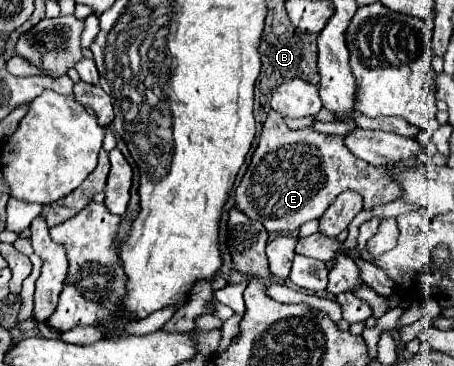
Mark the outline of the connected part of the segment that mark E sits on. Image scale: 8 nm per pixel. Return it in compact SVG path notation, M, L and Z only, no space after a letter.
M270 110L268 118L264 122L264 128L260 132L258 148L246 168L246 174L240 182L240 186L236 188L236 208L242 210L248 218L262 222L268 232L294 232L304 222L320 218L324 214L324 210L334 202L334 198L344 190L356 190L358 194L362 194L366 208L374 208L378 204L388 204L400 196L400 186L390 176L386 176L386 172L382 168L368 166L364 160L356 158L344 146L342 136L328 134L328 142L326 142L326 134L318 134L310 128L290 130L286 126L284 118L280 114L276 114L276 110Z

